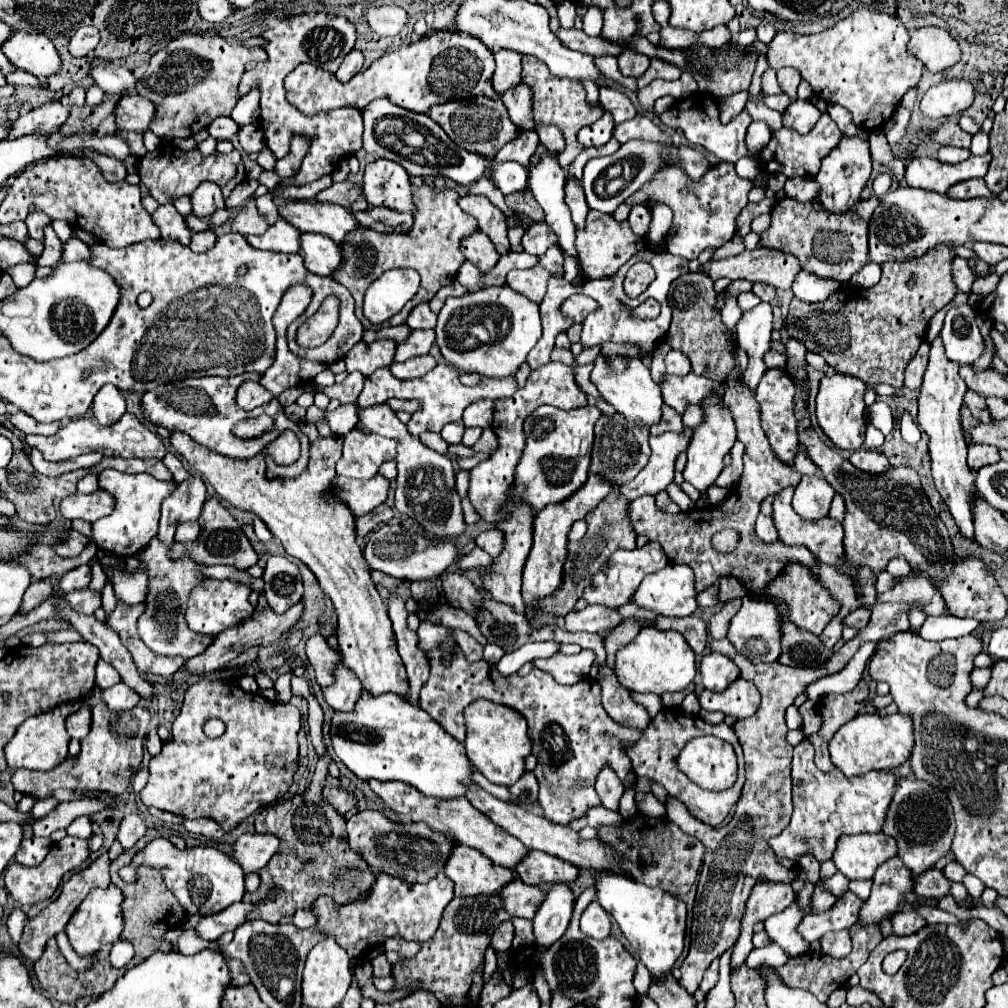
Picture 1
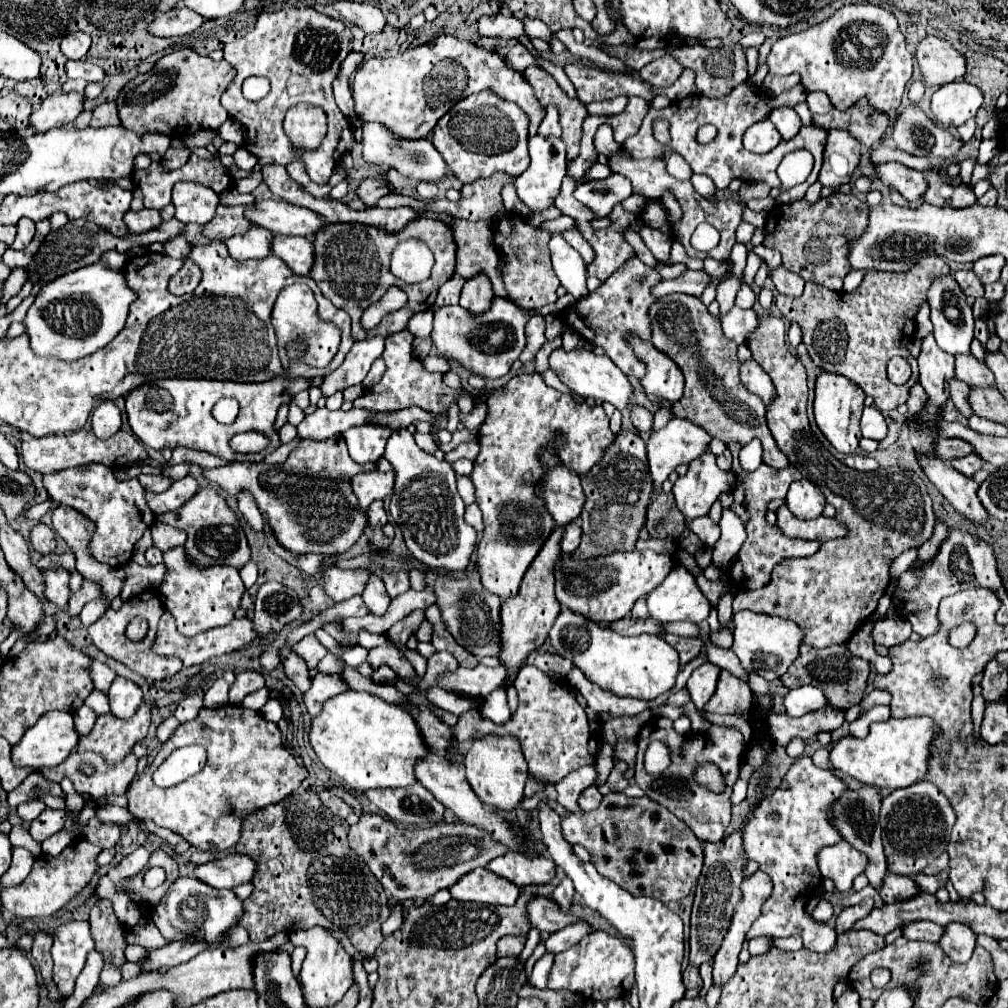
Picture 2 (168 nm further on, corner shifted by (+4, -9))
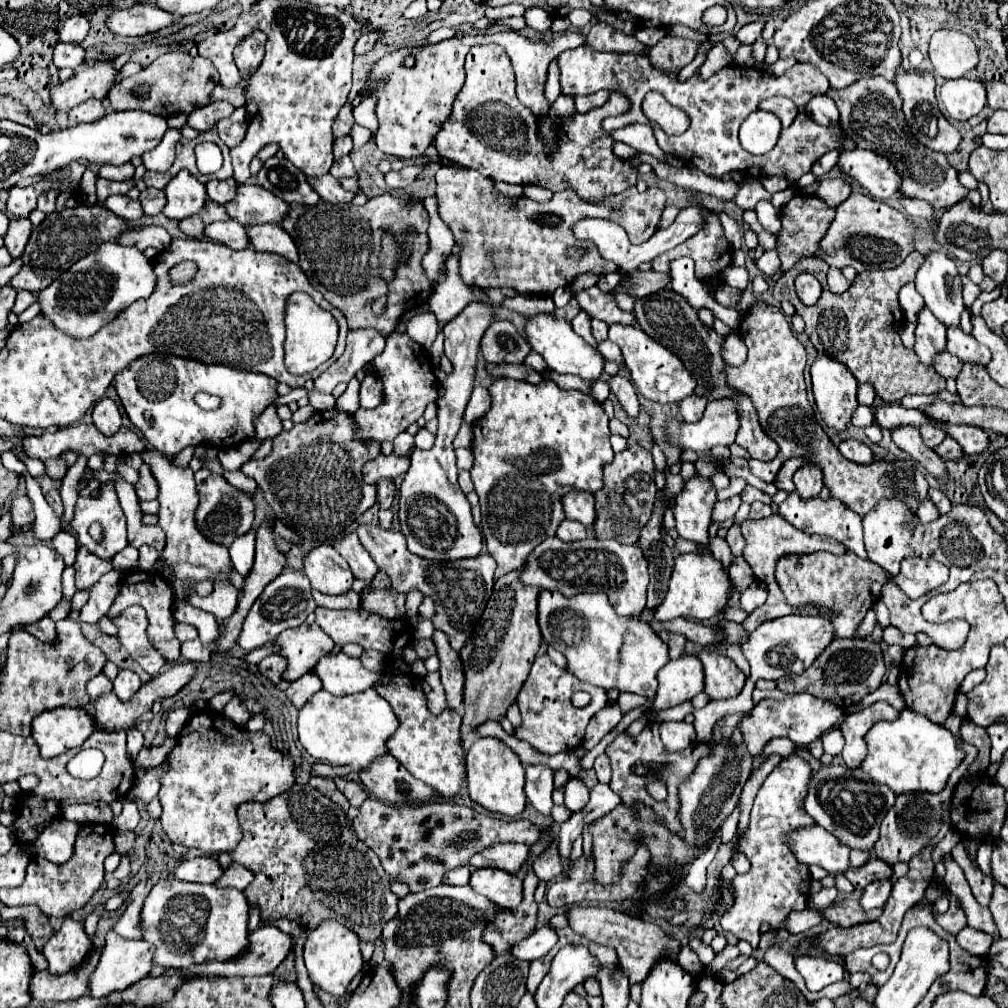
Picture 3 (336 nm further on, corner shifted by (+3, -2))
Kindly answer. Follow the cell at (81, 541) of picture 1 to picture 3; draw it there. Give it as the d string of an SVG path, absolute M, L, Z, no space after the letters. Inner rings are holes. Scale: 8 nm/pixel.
M14 496L10 514L12 514L14 526L18 526L18 528L34 524L34 508L32 508L28 496Z

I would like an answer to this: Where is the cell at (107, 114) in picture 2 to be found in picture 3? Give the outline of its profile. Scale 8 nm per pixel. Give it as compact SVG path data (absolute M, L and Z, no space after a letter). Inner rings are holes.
M88 100L88 102L72 108L72 112L68 112L68 126L80 124L80 122L92 122L92 120L102 118L104 114L106 114L106 108L102 102Z

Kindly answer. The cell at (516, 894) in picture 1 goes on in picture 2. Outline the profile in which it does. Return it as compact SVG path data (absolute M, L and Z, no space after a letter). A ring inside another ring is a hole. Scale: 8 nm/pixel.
M535 897L527 905L531 927L537 927L541 933L555 933L567 925L579 923L581 919L571 911L559 909L559 905L547 897Z

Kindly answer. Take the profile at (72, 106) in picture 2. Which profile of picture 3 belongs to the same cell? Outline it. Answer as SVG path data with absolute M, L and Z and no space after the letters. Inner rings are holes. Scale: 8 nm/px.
M98 60L94 66L78 70L70 80L50 90L50 100L56 112L70 112L74 106L96 98L102 100L116 80L116 68L112 62Z

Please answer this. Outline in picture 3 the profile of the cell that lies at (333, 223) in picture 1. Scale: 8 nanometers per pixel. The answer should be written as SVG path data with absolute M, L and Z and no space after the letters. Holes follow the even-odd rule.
M240 184L238 194L232 202L226 204L230 218L238 220L244 226L268 224L276 220L284 220L290 212L290 204L268 192L262 186Z

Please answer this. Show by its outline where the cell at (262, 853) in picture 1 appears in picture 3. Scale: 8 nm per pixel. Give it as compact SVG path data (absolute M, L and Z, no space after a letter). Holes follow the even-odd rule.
M198 856L198 858L192 858L192 860L180 862L180 866L174 870L174 874L176 874L178 880L214 884L224 874L224 868L212 856Z

